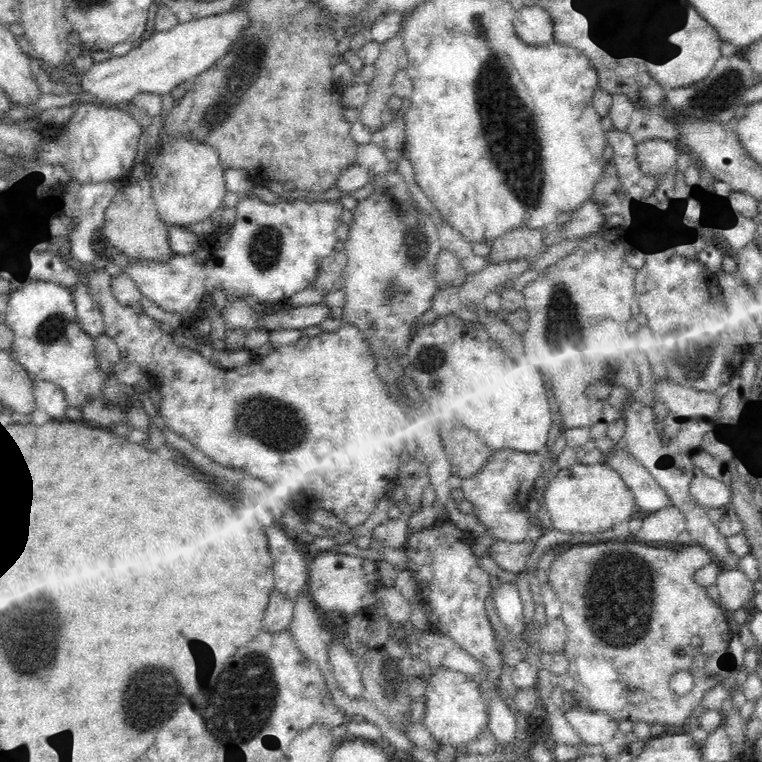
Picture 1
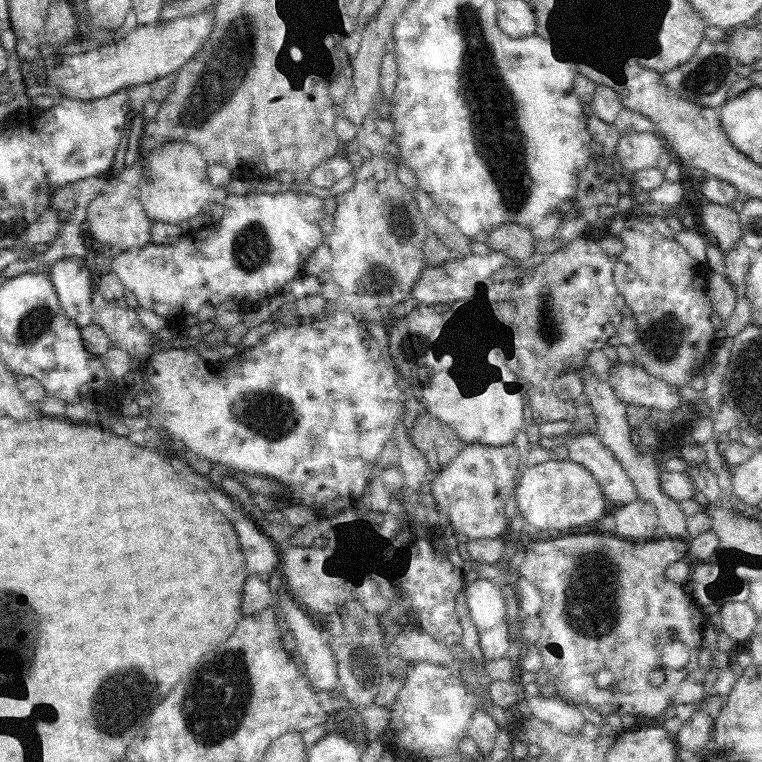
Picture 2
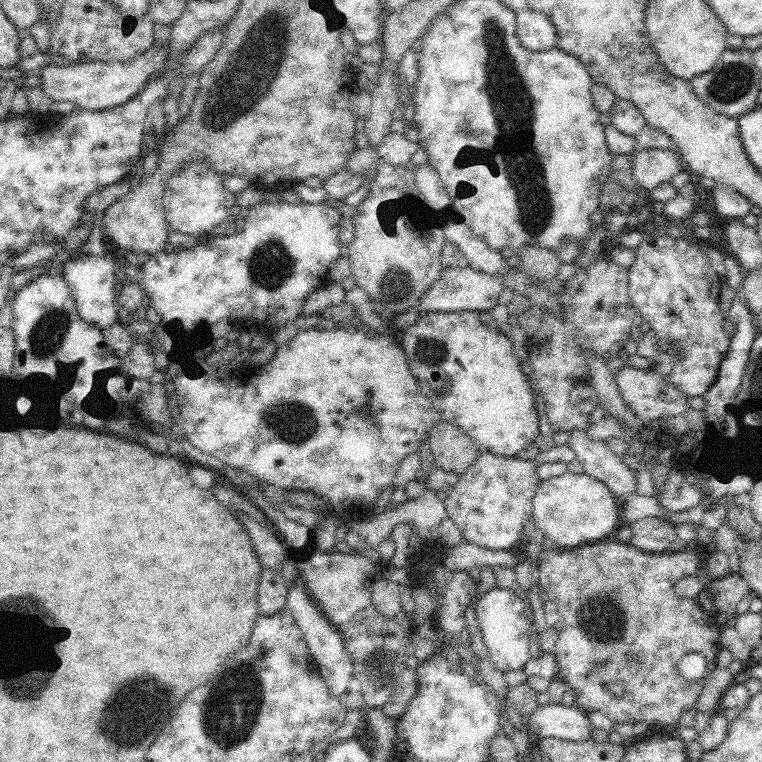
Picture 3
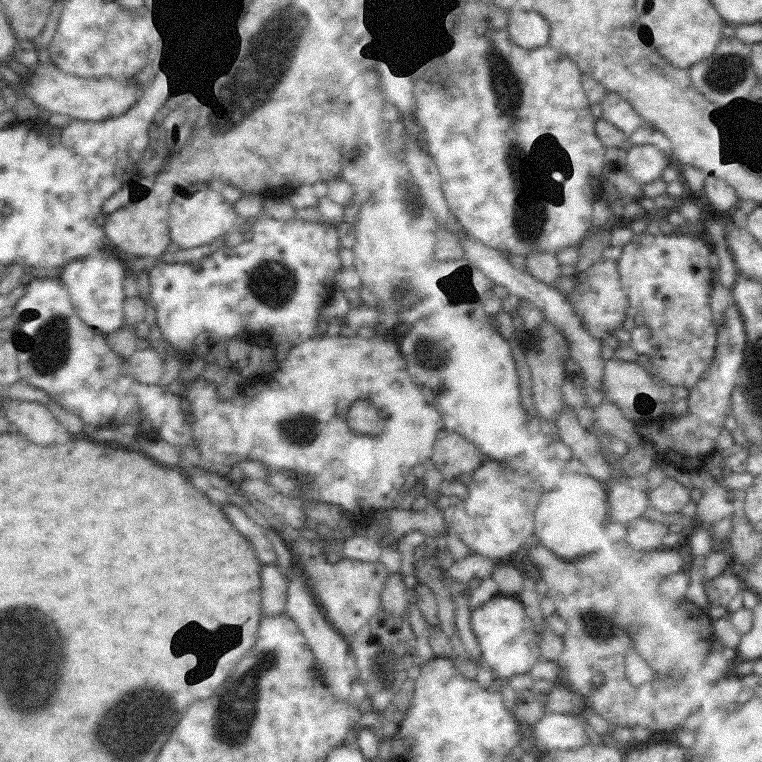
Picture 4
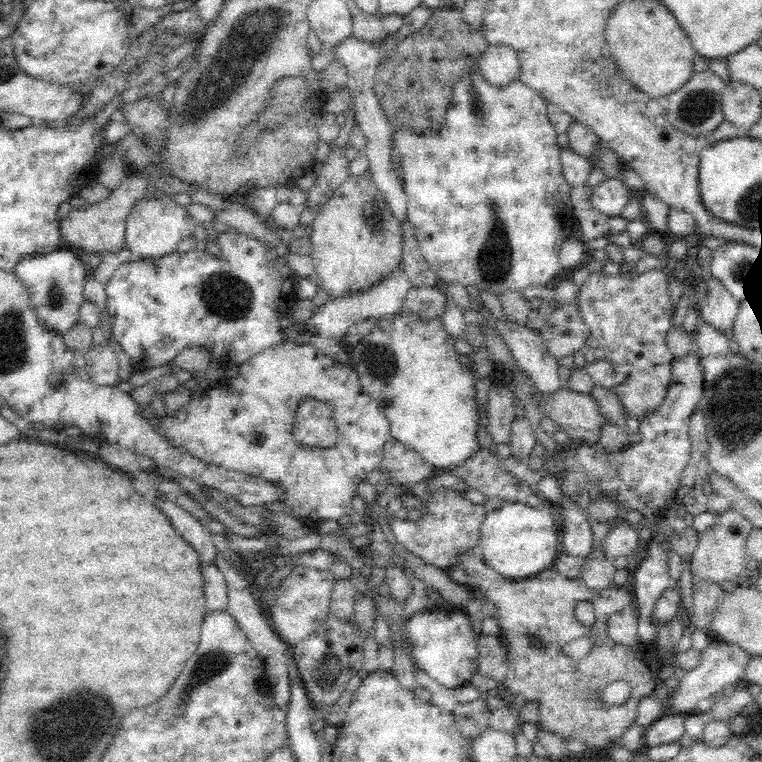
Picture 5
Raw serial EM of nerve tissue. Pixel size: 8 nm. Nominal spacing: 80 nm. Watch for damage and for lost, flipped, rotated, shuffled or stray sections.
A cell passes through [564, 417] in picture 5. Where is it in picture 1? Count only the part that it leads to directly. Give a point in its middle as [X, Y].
[693, 406]

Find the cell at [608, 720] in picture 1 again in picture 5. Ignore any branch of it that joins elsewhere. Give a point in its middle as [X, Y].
[493, 748]

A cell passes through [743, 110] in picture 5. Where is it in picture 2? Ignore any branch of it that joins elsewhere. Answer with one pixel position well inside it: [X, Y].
[748, 44]

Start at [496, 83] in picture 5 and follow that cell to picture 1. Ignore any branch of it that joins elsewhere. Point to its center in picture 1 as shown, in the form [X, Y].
[535, 26]

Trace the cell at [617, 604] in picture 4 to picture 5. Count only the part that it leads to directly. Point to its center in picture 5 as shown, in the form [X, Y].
[536, 614]

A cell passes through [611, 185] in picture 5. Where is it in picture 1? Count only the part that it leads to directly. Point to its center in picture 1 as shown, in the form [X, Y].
[657, 156]

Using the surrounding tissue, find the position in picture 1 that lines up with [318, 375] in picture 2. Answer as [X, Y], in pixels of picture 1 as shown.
[330, 385]

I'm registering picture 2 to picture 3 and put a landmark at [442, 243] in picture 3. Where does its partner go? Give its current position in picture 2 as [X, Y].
[421, 235]

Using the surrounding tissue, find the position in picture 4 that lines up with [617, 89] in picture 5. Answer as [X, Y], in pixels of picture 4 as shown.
[644, 56]

